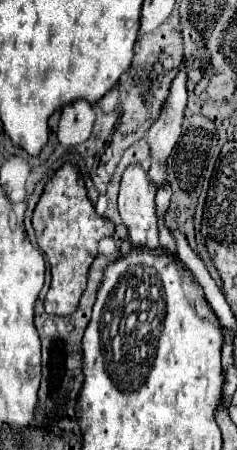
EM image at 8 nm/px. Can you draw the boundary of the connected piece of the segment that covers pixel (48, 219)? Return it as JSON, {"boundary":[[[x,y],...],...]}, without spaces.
{"boundary":[[[68,162],[62,164],[46,182],[46,188],[34,208],[32,224],[36,230],[36,242],[46,254],[52,274],[50,290],[44,300],[44,310],[56,316],[72,314],[78,308],[82,292],[86,290],[88,268],[98,254],[98,242],[114,234],[114,224],[106,216],[96,214],[94,204],[88,198],[86,186],[78,176],[78,168]]]}

